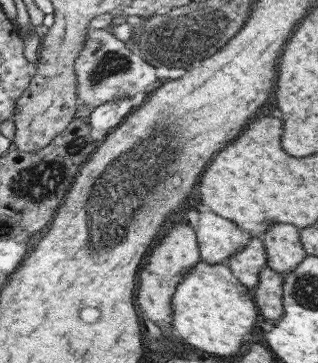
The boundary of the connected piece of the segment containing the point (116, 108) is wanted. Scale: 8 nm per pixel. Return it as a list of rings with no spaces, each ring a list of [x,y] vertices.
[[[116,98],[92,110],[88,116],[91,134],[101,138],[119,126],[133,109],[132,98]]]

